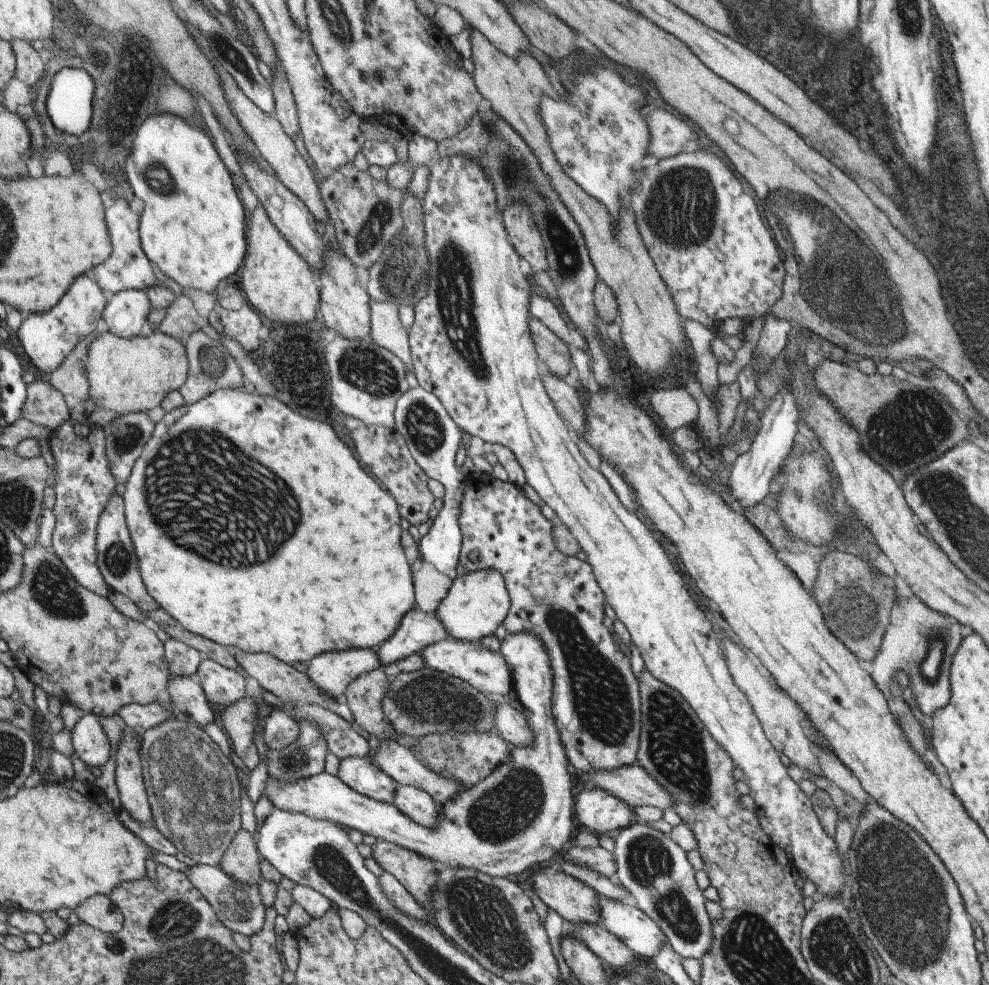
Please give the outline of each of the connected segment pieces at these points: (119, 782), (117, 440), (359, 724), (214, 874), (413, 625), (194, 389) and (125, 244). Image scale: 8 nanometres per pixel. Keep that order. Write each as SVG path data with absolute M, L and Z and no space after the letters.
M122 730L115 752L115 784L121 808L136 822L151 824L150 803L146 788L143 788L139 766L139 742L137 731Z
M127 413L113 418L103 430L105 458L109 460L111 478L121 488L143 445L149 440L154 423L145 413Z
M375 668L367 674L357 676L345 688L342 700L352 714L355 727L364 735L373 734L377 738L397 742L399 734L395 734L381 710L381 698L390 681L382 668Z
M218 865L187 866L183 876L187 876L187 880L197 888L199 894L207 899L219 922L222 922L223 926L226 926L232 934L237 932L237 934L251 937L263 928L265 910L261 904L257 883L243 884L239 880L233 880Z
M418 606L402 616L397 630L375 649L382 666L419 652L425 646L449 637L443 624L433 614L419 612Z
M201 331L192 332L184 345L188 372L185 382L178 388L184 405L201 400L204 396L219 389L237 389L245 379L232 356L225 351L219 340L207 337Z
M117 198L111 206L104 209L105 226L111 241L111 254L107 260L101 262L89 271L90 277L99 286L99 290L107 300L110 296L122 290L137 289L144 290L159 284L160 273L156 270L152 262L145 256L138 235L139 216L129 208L129 204L122 198Z

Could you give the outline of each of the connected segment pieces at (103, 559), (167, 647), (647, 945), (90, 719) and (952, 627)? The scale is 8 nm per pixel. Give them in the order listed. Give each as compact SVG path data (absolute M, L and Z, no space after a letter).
M114 491L109 500L103 506L103 512L99 514L97 528L95 528L95 562L101 578L107 588L112 592L119 592L126 596L144 613L157 610L157 602L147 594L138 568L137 557L125 524L123 501L119 491Z
M169 637L163 644L164 658L168 664L168 674L175 676L194 677L197 667L202 661L199 652L178 640Z
M600 896L597 904L599 904L599 925L607 930L609 934L619 938L635 956L653 958L659 952L659 948L663 944L667 944L667 940L661 934L659 926L647 914L643 914L635 903L630 906L629 904L623 904Z
M93 713L81 716L75 723L70 732L70 743L75 756L92 771L100 769L111 756L109 740L99 724L99 718Z
M908 591L899 592L890 610L879 650L871 660L871 680L881 691L883 682L894 678L896 671L902 670L908 678L917 708L925 716L931 716L949 700L949 666L962 640L960 628L961 624L927 608L921 600L917 600L917 596Z

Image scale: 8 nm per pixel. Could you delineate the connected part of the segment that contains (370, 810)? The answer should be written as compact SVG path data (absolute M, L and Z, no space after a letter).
M531 632L506 633L501 641L499 654L503 662L507 664L509 676L511 676L511 688L519 704L523 708L527 726L533 730L533 740L529 746L523 748L509 747L509 756L503 764L499 764L487 778L483 778L477 784L465 787L463 792L455 794L443 802L437 804L437 822L431 828L419 826L413 820L409 820L393 804L377 802L367 798L346 784L338 777L325 771L309 778L299 778L295 782L277 782L277 778L265 780L265 786L261 795L265 796L277 810L303 814L315 820L326 820L346 830L359 830L361 834L369 834L373 838L381 839L397 846L403 846L423 858L429 858L437 863L455 868L471 868L487 876L503 878L511 874L523 874L527 868L535 868L552 861L563 847L563 844L571 836L571 808L573 799L571 795L571 778L567 772L567 759L559 742L559 735L551 716L552 696L552 670L549 664L547 650L543 642L531 634Z

